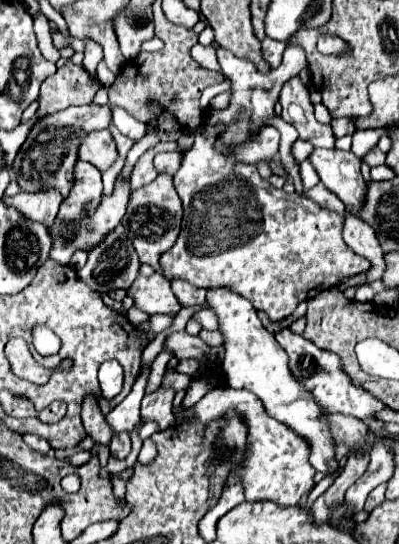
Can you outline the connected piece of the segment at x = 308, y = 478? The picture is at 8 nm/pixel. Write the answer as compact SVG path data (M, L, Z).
M217 387L217 389L209 391L191 409L183 409L177 415L177 423L181 423L189 415L197 415L197 419L201 423L209 423L209 421L219 419L223 413L227 413L231 409L237 409L249 427L247 449L243 453L243 461L237 467L233 467L233 471L241 475L241 483L245 487L247 501L269 499L269 501L275 501L277 505L283 505L283 507L297 505L299 499L313 489L313 477L315 477L315 469L311 467L311 463L307 459L309 457L307 443L301 437L297 437L289 427L285 427L283 423L269 417L265 413L259 397L255 397L251 391Z

